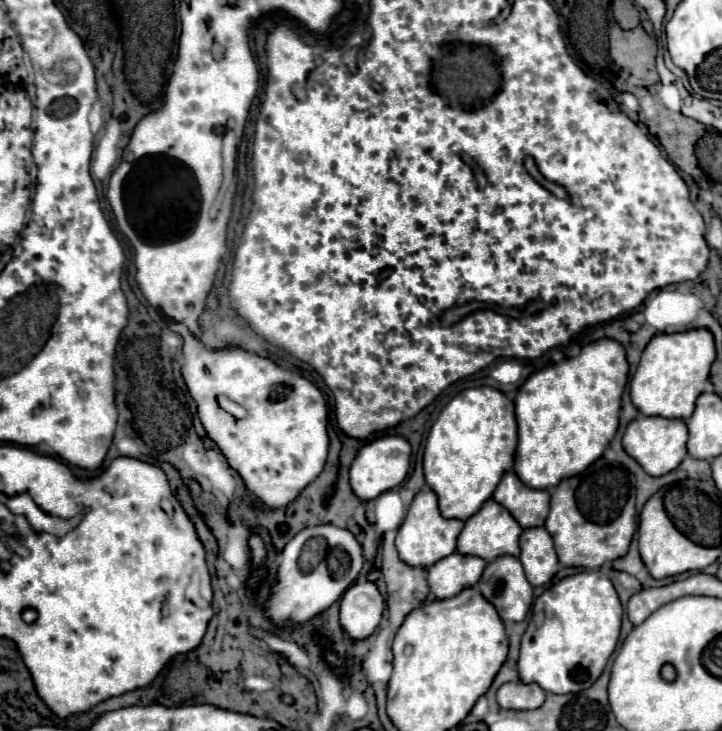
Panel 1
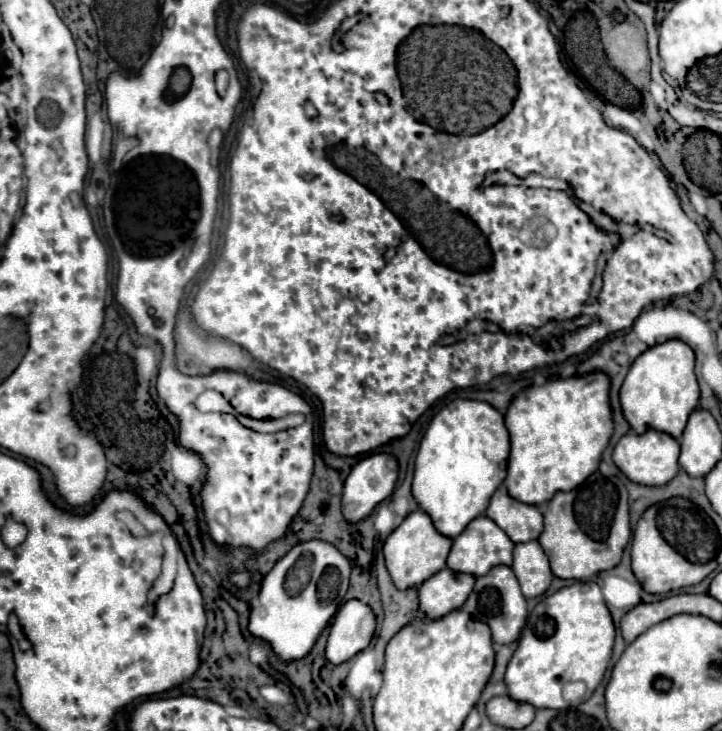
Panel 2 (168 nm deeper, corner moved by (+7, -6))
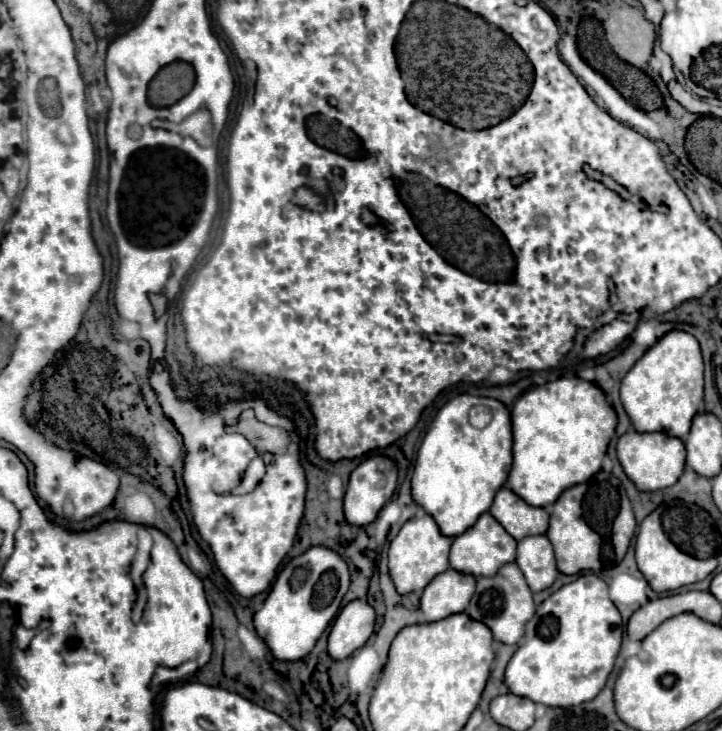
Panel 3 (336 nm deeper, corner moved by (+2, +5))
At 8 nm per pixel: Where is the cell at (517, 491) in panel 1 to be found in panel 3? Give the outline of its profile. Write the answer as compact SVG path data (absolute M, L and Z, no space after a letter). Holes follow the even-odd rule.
M500 488L492 506L490 514L506 528L506 532L522 540L524 536L544 534L548 528L548 512L538 506L530 506L510 488Z

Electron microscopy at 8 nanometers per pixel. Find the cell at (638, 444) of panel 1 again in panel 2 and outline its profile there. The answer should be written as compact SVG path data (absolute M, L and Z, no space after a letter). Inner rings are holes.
M649 429L643 435L637 435L637 433L631 431L623 439L619 439L619 443L613 449L613 461L625 473L625 477L633 483L649 485L649 487L667 485L679 471L677 459L679 459L677 439L673 439L667 433L659 433L655 429Z

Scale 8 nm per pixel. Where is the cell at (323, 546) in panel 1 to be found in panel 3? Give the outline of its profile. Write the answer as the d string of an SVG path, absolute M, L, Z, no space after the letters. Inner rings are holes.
M310 546L278 572L262 610L254 614L254 628L278 660L300 660L334 620L348 586L350 570L346 560L326 546Z

